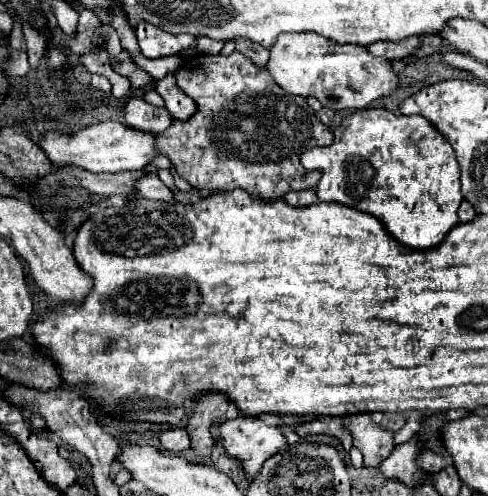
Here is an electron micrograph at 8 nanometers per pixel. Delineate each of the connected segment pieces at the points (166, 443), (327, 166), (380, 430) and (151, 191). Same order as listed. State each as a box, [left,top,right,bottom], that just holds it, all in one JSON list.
[[161,428,191,452],[301,108,463,250],[331,412,395,468],[137,172,175,202]]

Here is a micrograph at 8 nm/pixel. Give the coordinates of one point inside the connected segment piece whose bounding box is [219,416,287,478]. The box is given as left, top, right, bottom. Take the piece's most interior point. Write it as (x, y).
(248, 438)

